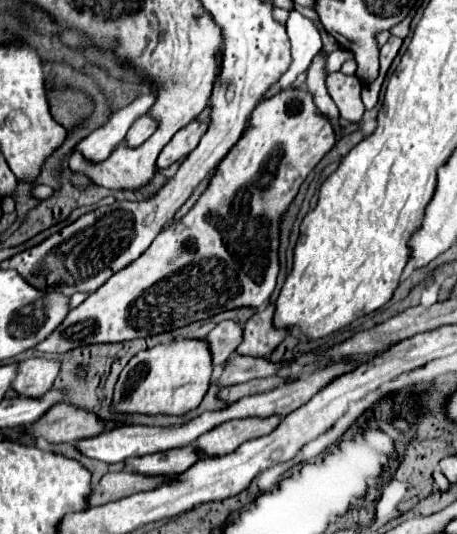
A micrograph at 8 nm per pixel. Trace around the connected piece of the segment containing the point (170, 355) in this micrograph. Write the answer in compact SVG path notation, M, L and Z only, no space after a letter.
M177 337L171 343L155 345L137 353L121 371L113 395L115 413L145 413L145 415L181 415L195 409L205 397L211 371L213 353L205 339Z

